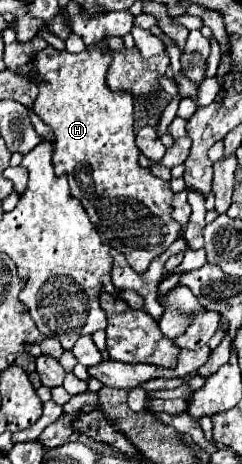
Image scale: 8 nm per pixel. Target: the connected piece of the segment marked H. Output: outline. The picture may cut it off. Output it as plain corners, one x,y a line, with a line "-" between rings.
104,41
90,43
80,53
58,51
52,45
34,53
30,73
40,93
32,109
56,137
54,173
66,173
72,195
80,199
100,239
124,253
132,269
142,273
156,255
180,237
180,229
170,217
174,199
170,183
154,177
150,169
142,169
138,163
132,95
112,91
106,85
110,61
112,55

